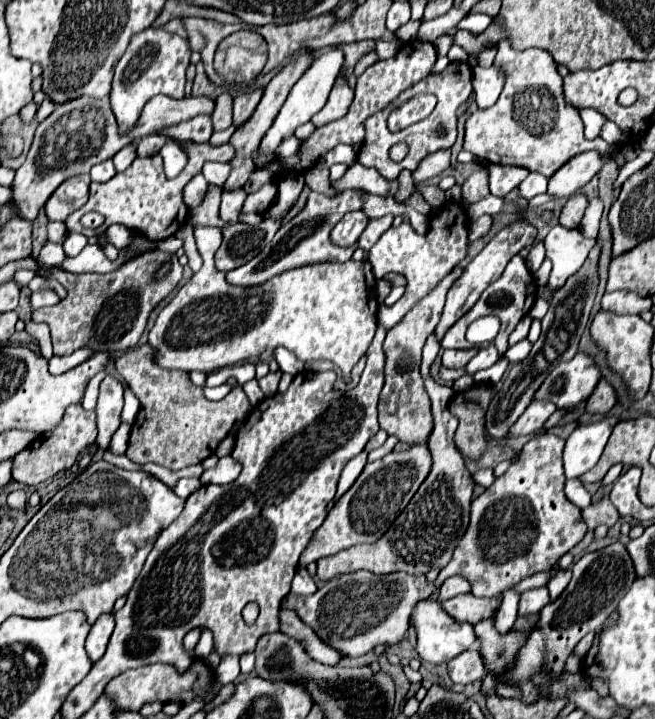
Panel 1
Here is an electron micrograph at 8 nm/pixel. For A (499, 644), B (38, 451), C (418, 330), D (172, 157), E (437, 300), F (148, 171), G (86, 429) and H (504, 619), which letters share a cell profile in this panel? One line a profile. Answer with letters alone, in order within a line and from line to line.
A
B G
C E
D
F
H

